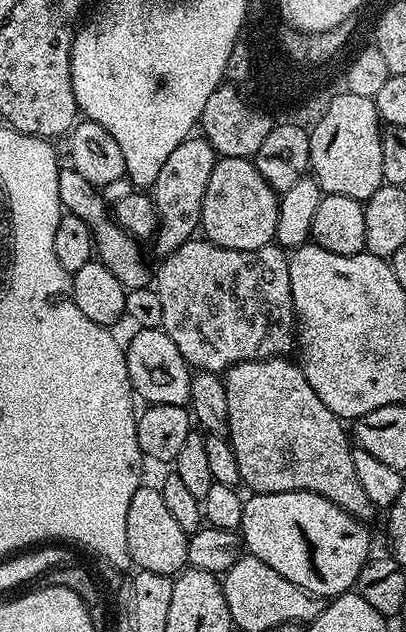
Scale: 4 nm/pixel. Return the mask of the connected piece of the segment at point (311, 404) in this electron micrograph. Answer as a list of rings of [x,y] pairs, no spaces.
[[[270,358],[267,360],[245,360],[231,366],[223,379],[227,390],[227,414],[229,415],[229,444],[233,447],[235,462],[239,462],[241,484],[249,487],[250,493],[266,492],[314,492],[349,512],[355,519],[369,522],[379,509],[367,498],[355,474],[353,461],[354,445],[350,433],[341,417],[327,406],[323,406],[319,394],[311,390],[311,382],[303,374],[300,363],[289,358]]]

